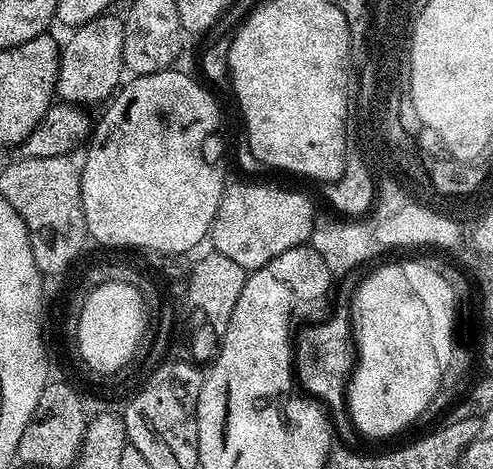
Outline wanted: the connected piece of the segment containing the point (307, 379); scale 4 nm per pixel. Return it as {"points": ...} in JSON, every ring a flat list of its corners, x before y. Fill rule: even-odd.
{"points":[[338,291,334,295,334,309,332,316,325,323,316,323,313,327,299,328,294,339,294,379,303,394,313,398,328,412,329,420,337,432,353,430,352,414,348,412,348,381,354,366,354,332,352,330,352,316,350,305,344,302,344,295]]}

